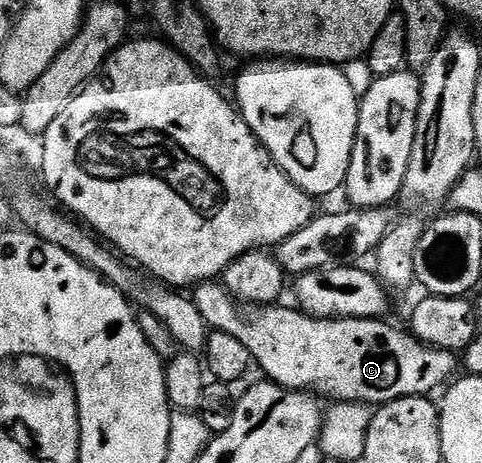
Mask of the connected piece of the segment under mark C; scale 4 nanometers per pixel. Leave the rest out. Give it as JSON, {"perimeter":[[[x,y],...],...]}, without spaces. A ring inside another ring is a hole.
{"perimeter":[[[218,281],[197,284],[193,288],[192,298],[207,327],[236,337],[236,341],[248,349],[256,367],[266,374],[263,376],[269,382],[287,387],[290,391],[305,391],[318,397],[327,395],[330,401],[339,403],[381,405],[413,395],[433,396],[437,387],[445,388],[455,378],[454,370],[460,367],[460,359],[455,352],[421,343],[409,330],[401,331],[390,323],[382,323],[386,321],[381,318],[320,319],[317,315],[308,315],[301,309],[282,307],[283,305],[243,309],[238,300],[233,299],[228,289]]]}

